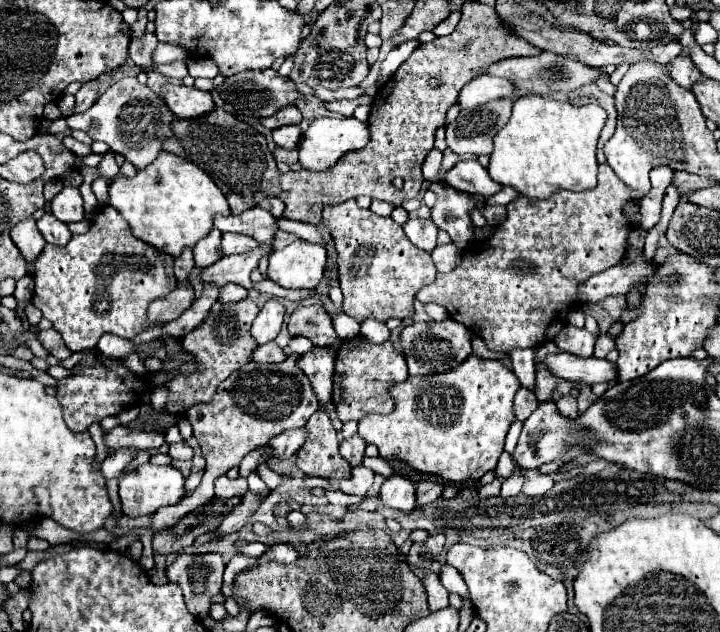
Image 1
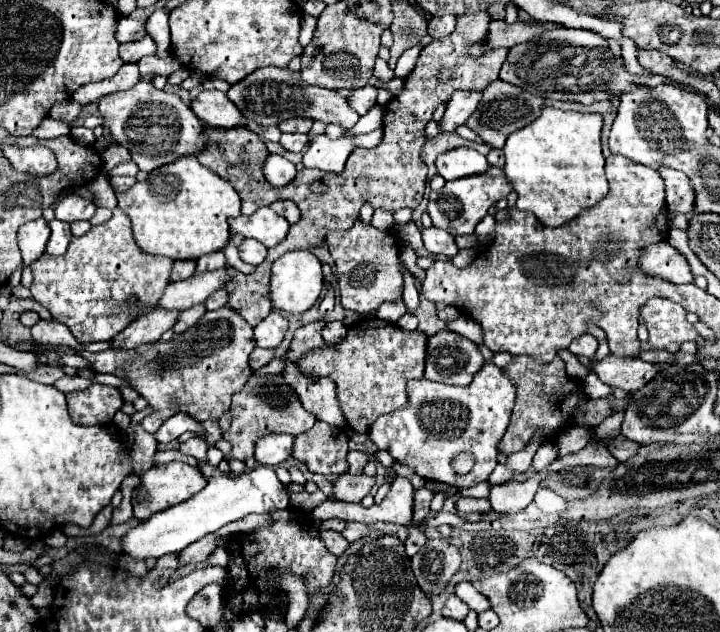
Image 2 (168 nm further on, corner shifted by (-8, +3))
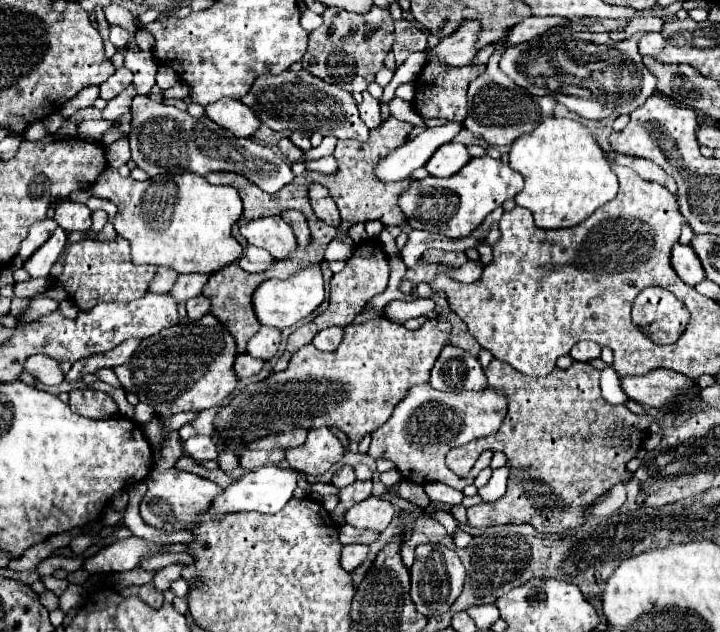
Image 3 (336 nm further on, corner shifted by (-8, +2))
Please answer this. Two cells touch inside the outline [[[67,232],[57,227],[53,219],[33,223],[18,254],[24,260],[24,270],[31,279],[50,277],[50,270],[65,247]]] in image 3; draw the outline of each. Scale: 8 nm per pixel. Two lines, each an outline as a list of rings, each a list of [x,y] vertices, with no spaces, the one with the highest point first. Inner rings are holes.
[[[53,219],[39,220],[33,223],[30,228],[28,237],[21,243],[18,249],[18,254],[25,261],[41,248],[50,237],[52,233],[57,230],[57,224]]]
[[[57,227],[57,230],[52,233],[52,237],[24,261],[24,270],[28,273],[31,279],[40,277],[50,277],[50,270],[61,255],[65,247],[67,232],[62,228]]]

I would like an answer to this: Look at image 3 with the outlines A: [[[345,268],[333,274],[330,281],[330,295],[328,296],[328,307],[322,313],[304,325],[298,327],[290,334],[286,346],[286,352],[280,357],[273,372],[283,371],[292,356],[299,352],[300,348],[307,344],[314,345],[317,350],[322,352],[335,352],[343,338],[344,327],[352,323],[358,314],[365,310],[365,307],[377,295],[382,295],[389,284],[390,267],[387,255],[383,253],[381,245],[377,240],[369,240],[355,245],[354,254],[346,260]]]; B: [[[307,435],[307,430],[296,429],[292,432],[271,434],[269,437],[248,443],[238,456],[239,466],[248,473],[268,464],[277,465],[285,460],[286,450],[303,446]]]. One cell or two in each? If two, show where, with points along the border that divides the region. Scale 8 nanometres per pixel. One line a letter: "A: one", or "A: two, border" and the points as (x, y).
A: two, border (343, 327), (331, 325), (322, 329), (313, 336), (311, 342)
B: two, border (246, 447), (269, 449), (278, 446), (285, 450)

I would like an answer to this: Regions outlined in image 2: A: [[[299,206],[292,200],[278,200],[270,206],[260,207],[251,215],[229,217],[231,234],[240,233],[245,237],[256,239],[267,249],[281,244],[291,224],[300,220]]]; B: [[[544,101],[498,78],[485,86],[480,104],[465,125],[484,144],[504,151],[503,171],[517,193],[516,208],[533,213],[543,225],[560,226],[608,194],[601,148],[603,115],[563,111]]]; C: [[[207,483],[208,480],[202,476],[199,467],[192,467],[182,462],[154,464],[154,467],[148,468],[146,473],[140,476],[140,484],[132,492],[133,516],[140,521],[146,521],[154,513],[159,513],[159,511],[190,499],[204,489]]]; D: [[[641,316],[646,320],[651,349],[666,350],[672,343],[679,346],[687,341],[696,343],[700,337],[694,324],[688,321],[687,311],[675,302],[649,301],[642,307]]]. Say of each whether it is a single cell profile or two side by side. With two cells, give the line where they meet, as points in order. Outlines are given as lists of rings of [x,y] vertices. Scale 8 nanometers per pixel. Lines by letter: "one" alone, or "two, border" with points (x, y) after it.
A: two, border (268, 206), (280, 215), (291, 223)
B: two, border (545, 105), (536, 118), (514, 130), (507, 137), (502, 148)
C: one
D: one

